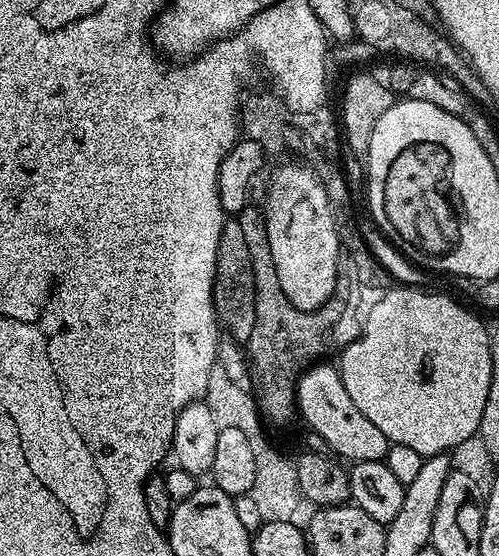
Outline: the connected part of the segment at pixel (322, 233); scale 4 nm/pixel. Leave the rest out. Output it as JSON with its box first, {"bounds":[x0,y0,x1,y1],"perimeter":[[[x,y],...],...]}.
{"bounds":[263,164,341,312],"perimeter":[[[281,164],[271,175],[263,215],[275,279],[284,297],[295,306],[296,312],[318,312],[337,289],[337,265],[341,254],[341,236],[323,182],[310,166]]]}

